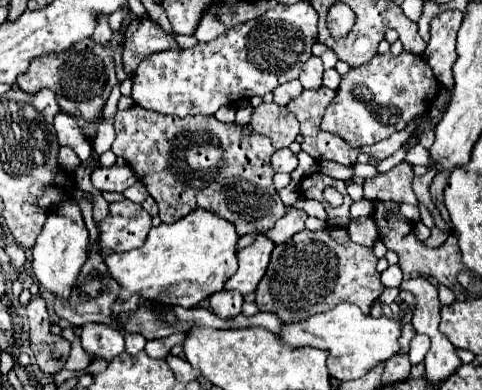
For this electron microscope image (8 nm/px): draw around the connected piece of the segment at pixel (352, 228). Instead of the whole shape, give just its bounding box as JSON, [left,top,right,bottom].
[348,217,378,247]

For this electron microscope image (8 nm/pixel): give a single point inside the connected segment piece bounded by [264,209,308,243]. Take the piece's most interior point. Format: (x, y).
(293, 221)

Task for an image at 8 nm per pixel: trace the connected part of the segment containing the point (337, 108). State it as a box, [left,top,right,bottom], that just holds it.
[320,51,440,147]

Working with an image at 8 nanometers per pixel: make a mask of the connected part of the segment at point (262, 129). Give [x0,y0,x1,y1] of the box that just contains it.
[252,103,298,149]

